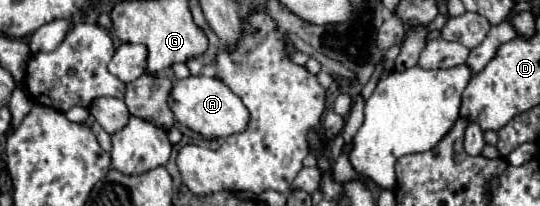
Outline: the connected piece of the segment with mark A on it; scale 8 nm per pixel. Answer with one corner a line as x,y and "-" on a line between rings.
188,76
178,80
170,94
170,106
180,124
208,138
226,138
244,132
250,122
250,112
242,104
240,96
236,96
222,80
208,76

